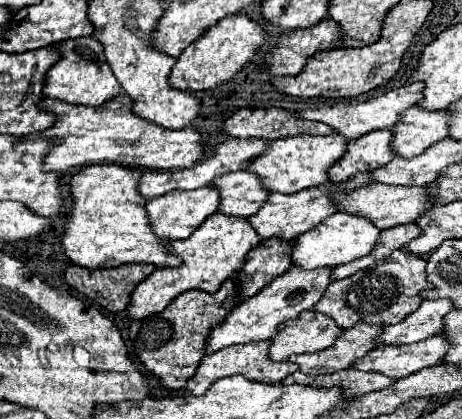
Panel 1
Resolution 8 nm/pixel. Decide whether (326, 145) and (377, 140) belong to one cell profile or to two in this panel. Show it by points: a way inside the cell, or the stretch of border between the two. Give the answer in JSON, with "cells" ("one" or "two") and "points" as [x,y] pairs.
{"cells":"two","points":[[329,182],[329,168],[333,166],[335,162],[338,162],[343,157],[343,154],[345,154],[345,150],[348,146],[348,141]]}

